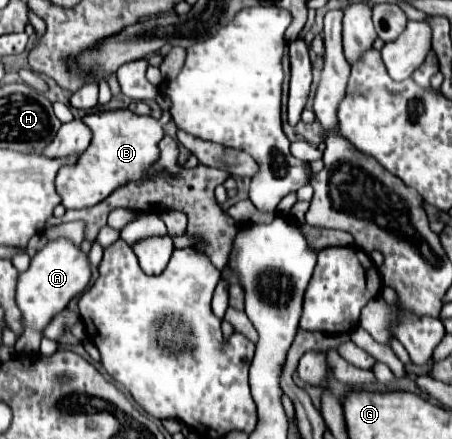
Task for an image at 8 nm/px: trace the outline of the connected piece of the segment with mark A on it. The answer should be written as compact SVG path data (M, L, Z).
M54 240L42 248L30 262L30 268L20 274L16 286L16 304L22 312L22 336L18 338L20 354L38 354L40 340L44 338L44 328L54 320L56 314L66 310L68 302L82 294L90 282L90 262L88 256L76 248L70 240Z

